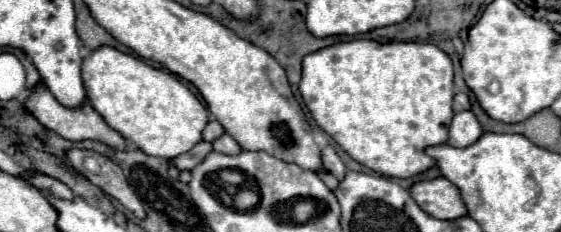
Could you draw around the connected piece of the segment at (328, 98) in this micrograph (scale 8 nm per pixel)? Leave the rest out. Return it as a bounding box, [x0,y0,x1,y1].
[300,40,454,178]

